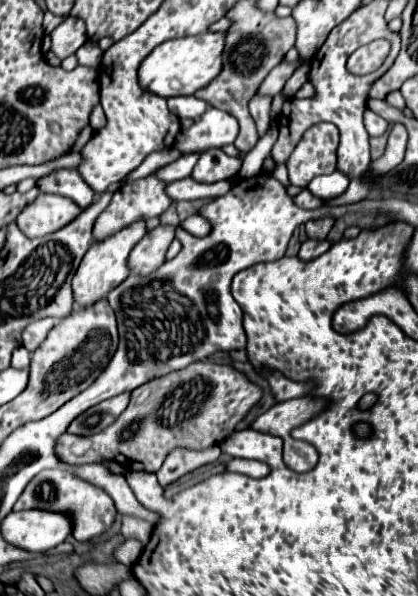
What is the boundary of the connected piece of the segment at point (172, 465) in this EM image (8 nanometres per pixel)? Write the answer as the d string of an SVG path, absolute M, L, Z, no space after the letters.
M210 446L206 450L188 450L188 448L174 448L162 468L158 470L158 482L160 486L168 486L170 482L178 480L180 476L208 464L208 462L214 462L218 460L220 456L220 448L218 446Z

